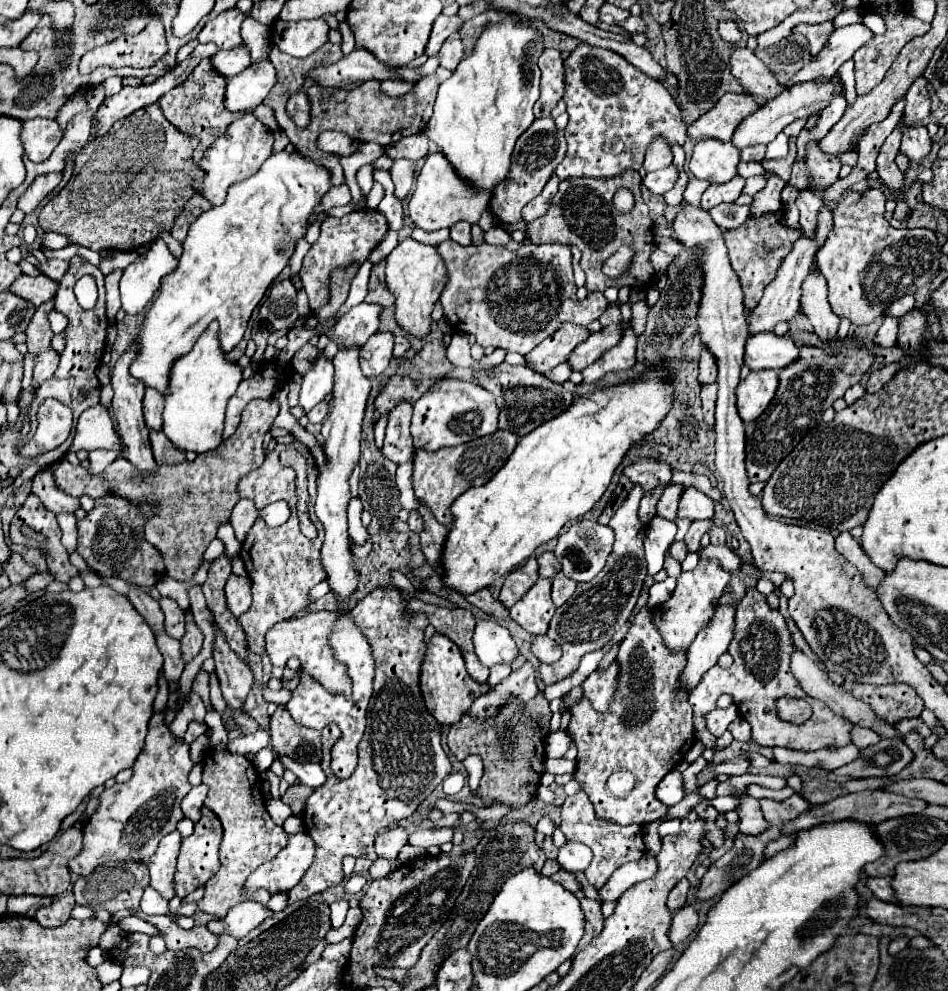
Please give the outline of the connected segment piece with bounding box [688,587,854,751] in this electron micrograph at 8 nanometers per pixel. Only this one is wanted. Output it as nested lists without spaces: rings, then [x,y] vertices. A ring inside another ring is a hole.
[[[756,587],[746,589],[744,597],[736,605],[736,627],[734,639],[728,647],[728,653],[734,657],[734,663],[728,669],[712,667],[704,673],[698,687],[692,689],[688,703],[694,709],[694,731],[698,734],[704,729],[702,715],[716,707],[716,699],[726,693],[734,699],[738,713],[742,719],[750,723],[750,737],[758,745],[766,747],[786,747],[796,751],[816,751],[822,747],[844,747],[850,743],[850,725],[848,719],[836,715],[822,701],[810,699],[804,689],[798,685],[796,677],[790,671],[790,657],[794,653],[794,643],[790,631],[786,627],[786,619],[780,611],[768,607],[768,601]],[[778,697],[796,697],[806,699],[812,705],[812,717],[802,725],[782,723],[778,715],[774,715],[774,701]]]

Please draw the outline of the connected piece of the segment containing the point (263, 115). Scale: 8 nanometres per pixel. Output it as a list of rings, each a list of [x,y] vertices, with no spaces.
[[[260,105],[260,107],[254,109],[254,115],[256,115],[256,119],[260,119],[268,129],[272,129],[272,131],[278,129],[278,123],[276,123],[276,119],[274,119],[274,111],[270,111],[270,107]]]

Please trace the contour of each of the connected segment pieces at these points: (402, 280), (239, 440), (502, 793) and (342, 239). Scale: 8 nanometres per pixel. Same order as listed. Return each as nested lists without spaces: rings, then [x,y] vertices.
[[[404,239],[398,243],[398,247],[386,257],[386,287],[394,295],[394,317],[398,327],[412,335],[412,337],[426,337],[430,333],[430,323],[432,323],[432,309],[434,303],[440,299],[444,287],[448,281],[446,267],[442,259],[438,259],[436,247],[416,243],[414,239]]]
[[[276,399],[250,401],[242,411],[242,421],[238,431],[228,441],[220,443],[210,453],[198,455],[196,461],[192,463],[184,461],[182,465],[156,467],[158,475],[154,475],[154,479],[142,479],[142,475],[130,469],[130,463],[126,463],[126,459],[122,457],[118,457],[112,465],[108,465],[100,475],[92,475],[88,469],[82,469],[80,465],[74,467],[68,459],[62,459],[56,465],[52,465],[52,471],[56,475],[58,487],[62,487],[72,497],[90,495],[92,499],[100,499],[104,495],[116,493],[122,499],[128,499],[134,507],[140,507],[144,503],[158,505],[160,507],[158,513],[154,513],[146,521],[145,539],[160,551],[166,563],[166,575],[178,581],[188,581],[202,563],[206,547],[210,545],[212,539],[216,539],[218,527],[230,521],[230,513],[236,501],[240,499],[238,497],[240,479],[246,473],[258,469],[260,463],[264,461],[262,441],[276,415],[278,415]]]
[[[538,693],[528,703],[504,707],[500,715],[486,723],[462,717],[458,723],[450,725],[446,741],[454,757],[464,761],[464,755],[474,753],[484,761],[484,777],[480,779],[478,795],[486,805],[490,805],[492,799],[502,799],[502,803],[510,803],[514,809],[520,809],[530,801],[530,795],[536,793],[544,773],[544,739],[548,735],[550,715],[548,701]]]
[[[360,209],[344,215],[342,219],[324,219],[320,227],[318,241],[310,247],[310,251],[304,257],[304,265],[300,269],[300,277],[306,289],[306,295],[310,299],[310,309],[320,311],[330,301],[330,275],[334,269],[348,267],[352,263],[362,265],[370,253],[376,249],[376,245],[384,239],[388,231],[388,221],[382,213],[372,209]]]

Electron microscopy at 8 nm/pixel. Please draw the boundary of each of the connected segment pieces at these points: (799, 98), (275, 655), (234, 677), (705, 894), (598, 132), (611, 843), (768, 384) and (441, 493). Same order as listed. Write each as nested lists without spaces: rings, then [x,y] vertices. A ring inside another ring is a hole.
[[[814,81],[814,83],[802,83],[798,87],[792,87],[790,91],[786,93],[780,93],[776,99],[770,99],[766,101],[764,105],[760,105],[752,115],[748,115],[734,131],[734,147],[738,149],[744,149],[744,147],[752,147],[752,145],[758,145],[758,143],[764,143],[768,145],[770,141],[776,139],[778,133],[782,133],[782,129],[796,121],[796,119],[808,119],[820,111],[824,111],[824,107],[830,105],[830,99],[834,95],[840,95],[844,93],[844,85],[842,83],[832,83],[832,81]]]
[[[332,611],[308,613],[300,619],[282,621],[266,633],[266,653],[274,667],[280,667],[280,663],[286,663],[290,657],[298,657],[302,661],[302,669],[314,675],[322,687],[334,693],[342,691],[344,695],[350,695],[350,679],[346,679],[346,667],[334,663],[334,659],[330,659],[330,647],[326,647],[326,631],[330,631],[330,623],[334,623]]]
[[[216,631],[214,661],[216,661],[216,675],[220,681],[220,689],[224,693],[226,703],[234,709],[234,721],[238,723],[238,729],[244,731],[246,735],[256,733],[260,725],[252,717],[242,713],[244,699],[254,685],[252,669],[228,647],[228,643],[226,643],[226,639],[222,639],[220,631]]]
[[[774,827],[758,837],[738,833],[732,849],[726,851],[702,877],[696,889],[696,901],[708,901],[716,895],[722,895],[728,887],[732,887],[752,869],[756,869],[762,863],[760,855],[764,853],[770,839],[774,839]]]
[[[580,43],[578,47],[576,47],[576,51],[574,53],[570,53],[570,57],[564,61],[564,81],[566,81],[566,85],[564,85],[564,101],[566,101],[566,113],[570,115],[570,119],[568,119],[568,125],[566,125],[566,141],[568,141],[568,151],[566,151],[566,157],[564,157],[564,161],[556,167],[556,175],[558,175],[558,179],[560,181],[564,181],[564,179],[570,179],[570,177],[594,177],[594,179],[610,179],[610,177],[616,177],[616,175],[622,175],[626,169],[642,169],[642,163],[644,163],[644,155],[646,155],[646,149],[648,149],[648,145],[656,139],[656,137],[662,137],[664,141],[666,141],[666,145],[668,147],[674,147],[674,145],[684,145],[684,141],[686,141],[686,125],[682,123],[682,117],[680,117],[680,111],[678,111],[678,107],[676,107],[676,103],[674,103],[674,99],[672,99],[672,95],[670,95],[670,91],[658,81],[658,79],[652,79],[652,77],[648,77],[646,73],[642,73],[640,69],[636,69],[634,65],[630,65],[624,57],[620,57],[618,53],[614,53],[614,51],[608,51],[608,49],[598,49],[598,47],[592,47],[592,45],[586,45],[586,43]]]
[[[576,793],[572,797],[566,797],[564,805],[562,805],[562,823],[560,823],[562,833],[566,835],[568,841],[580,841],[584,845],[588,845],[594,853],[592,863],[586,867],[586,877],[590,879],[590,883],[594,883],[594,887],[604,887],[606,881],[610,879],[610,875],[624,863],[628,861],[638,861],[644,855],[644,841],[642,841],[642,827],[622,827],[616,825],[608,819],[600,819],[594,813],[594,807],[588,799],[586,793]]]
[[[752,371],[746,379],[742,379],[736,387],[738,397],[738,413],[744,423],[750,423],[762,415],[762,411],[770,405],[778,387],[776,371]]]
[[[498,429],[492,435],[478,437],[474,441],[468,441],[468,443],[462,443],[456,447],[448,447],[448,449],[438,449],[432,453],[424,451],[424,449],[416,449],[414,477],[412,477],[416,499],[422,501],[432,511],[432,515],[436,517],[438,523],[442,523],[442,525],[452,523],[454,517],[450,513],[450,505],[454,503],[454,499],[458,495],[462,495],[464,491],[468,491],[470,487],[480,487],[480,485],[488,483],[500,471],[500,467],[508,461],[516,443],[518,443],[518,435],[514,435],[512,431]]]

